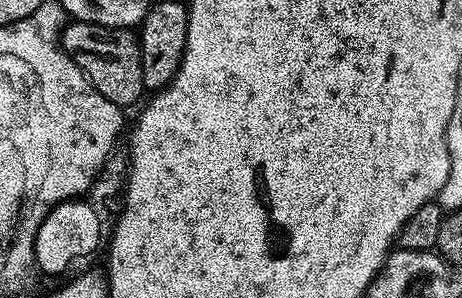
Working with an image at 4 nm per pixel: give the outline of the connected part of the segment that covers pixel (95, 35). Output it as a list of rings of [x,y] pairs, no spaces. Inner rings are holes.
[[[71,21],[63,28],[61,46],[67,56],[83,70],[84,76],[95,86],[97,93],[113,101],[113,105],[130,109],[139,98],[144,98],[141,49],[139,36],[134,30]]]

